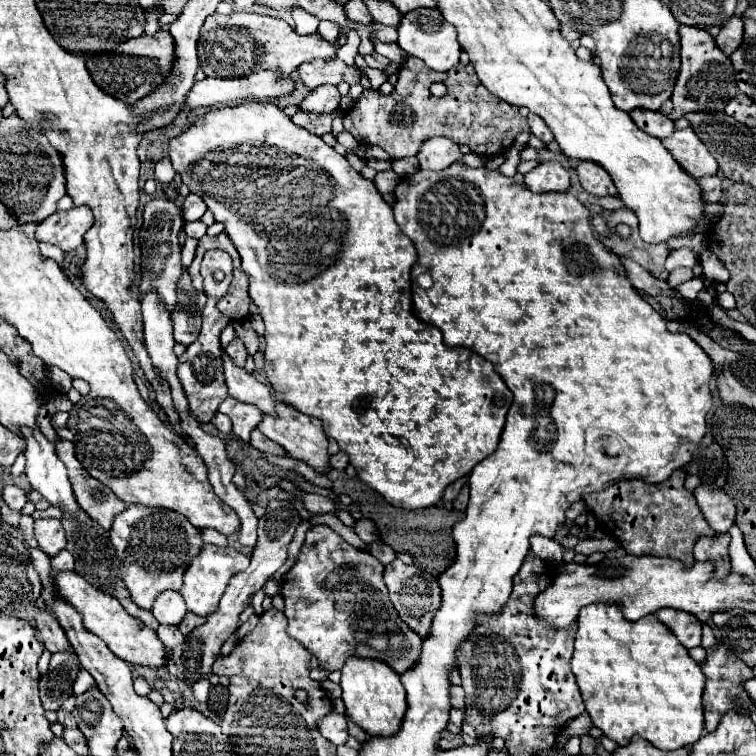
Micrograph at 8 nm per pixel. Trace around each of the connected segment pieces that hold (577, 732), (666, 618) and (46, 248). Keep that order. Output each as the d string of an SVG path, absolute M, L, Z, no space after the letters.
M583 712L581 716L575 718L575 722L569 722L569 724L565 726L565 730L567 730L571 736L583 736L583 734L589 732L589 728L591 728L591 718L589 718L587 712Z
M661 608L655 612L655 618L659 618L685 648L695 648L701 644L701 624L695 616L683 610Z
M40 242L39 249L44 257L55 260L59 264L59 266L63 268L64 252L60 248L52 244Z

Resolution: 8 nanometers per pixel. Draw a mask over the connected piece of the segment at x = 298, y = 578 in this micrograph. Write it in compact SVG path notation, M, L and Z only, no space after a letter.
M313 526L305 536L305 544L299 552L297 562L293 564L293 568L285 574L281 582L281 596L285 600L283 612L289 620L287 634L299 640L299 644L303 644L313 656L317 656L319 668L327 672L341 670L347 658L351 656L359 658L359 654L363 654L361 658L383 660L399 676L407 668L413 668L415 660L419 660L419 648L423 646L423 638L415 634L395 612L387 596L387 586L383 584L383 564L375 560L375 570L373 570L371 560L373 558L369 554L347 544L329 526Z

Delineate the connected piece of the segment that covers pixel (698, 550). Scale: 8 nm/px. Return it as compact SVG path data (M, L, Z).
M715 534L715 536L699 536L693 548L695 560L699 562L715 562L717 570L715 576L727 576L731 570L729 560L729 534Z

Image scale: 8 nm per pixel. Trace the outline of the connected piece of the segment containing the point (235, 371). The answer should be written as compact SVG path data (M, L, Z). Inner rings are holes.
M227 354L223 356L223 362L225 362L225 380L229 386L229 396L245 404L255 404L263 414L277 416L275 402L271 398L271 388L259 382L253 374L247 374L243 368L237 368Z

